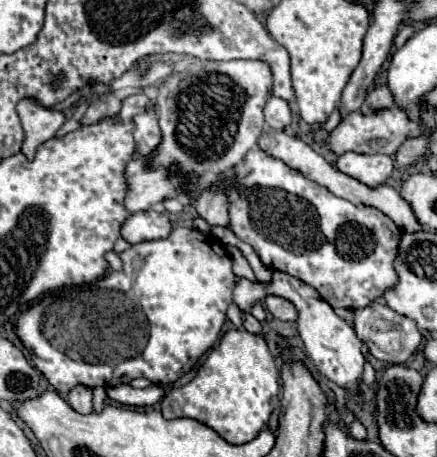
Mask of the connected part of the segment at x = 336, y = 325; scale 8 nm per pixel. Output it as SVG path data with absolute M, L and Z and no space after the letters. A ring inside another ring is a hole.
M272 271L272 281L268 281L268 283L238 279L236 289L234 289L234 303L242 311L252 311L252 307L258 301L262 301L266 295L284 297L296 307L296 311L298 311L298 321L296 321L298 333L300 333L304 347L306 347L310 359L314 361L316 369L322 375L326 375L330 381L358 391L356 383L362 377L362 367L364 367L364 357L360 353L360 339L356 337L354 329L334 313L330 303L326 299L322 299L320 293L312 285L308 285L302 279L292 277L284 271Z

